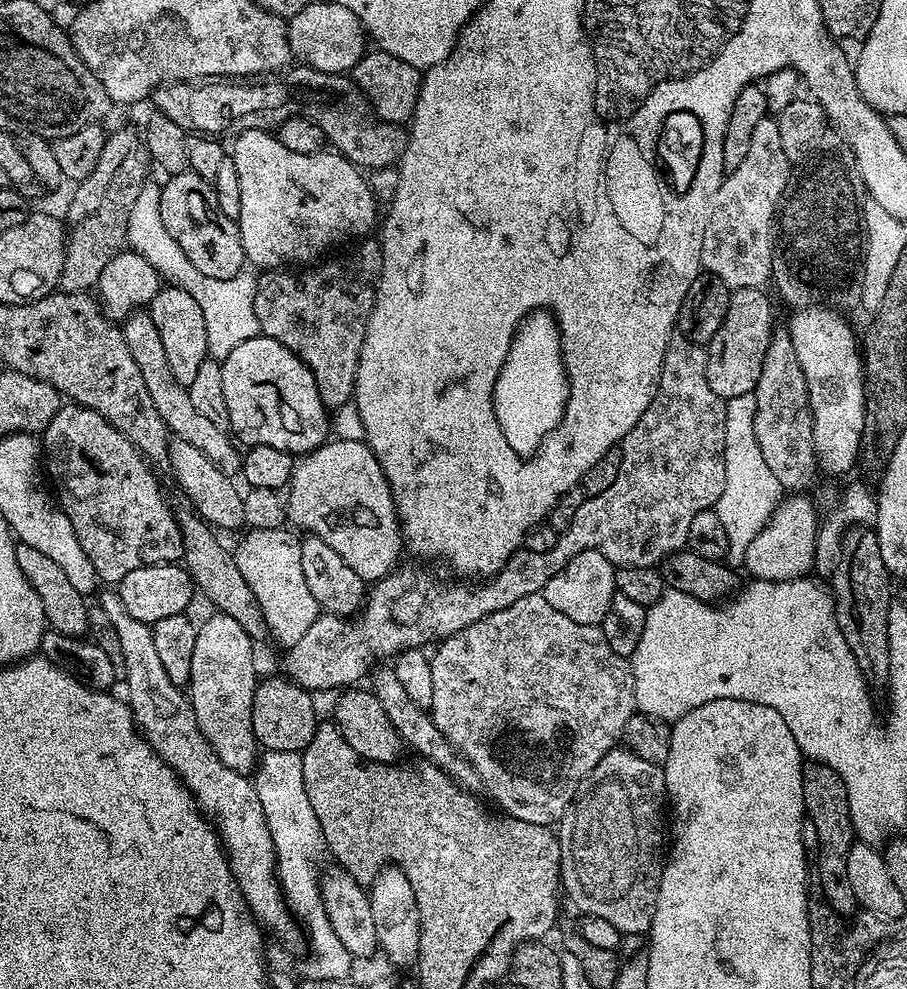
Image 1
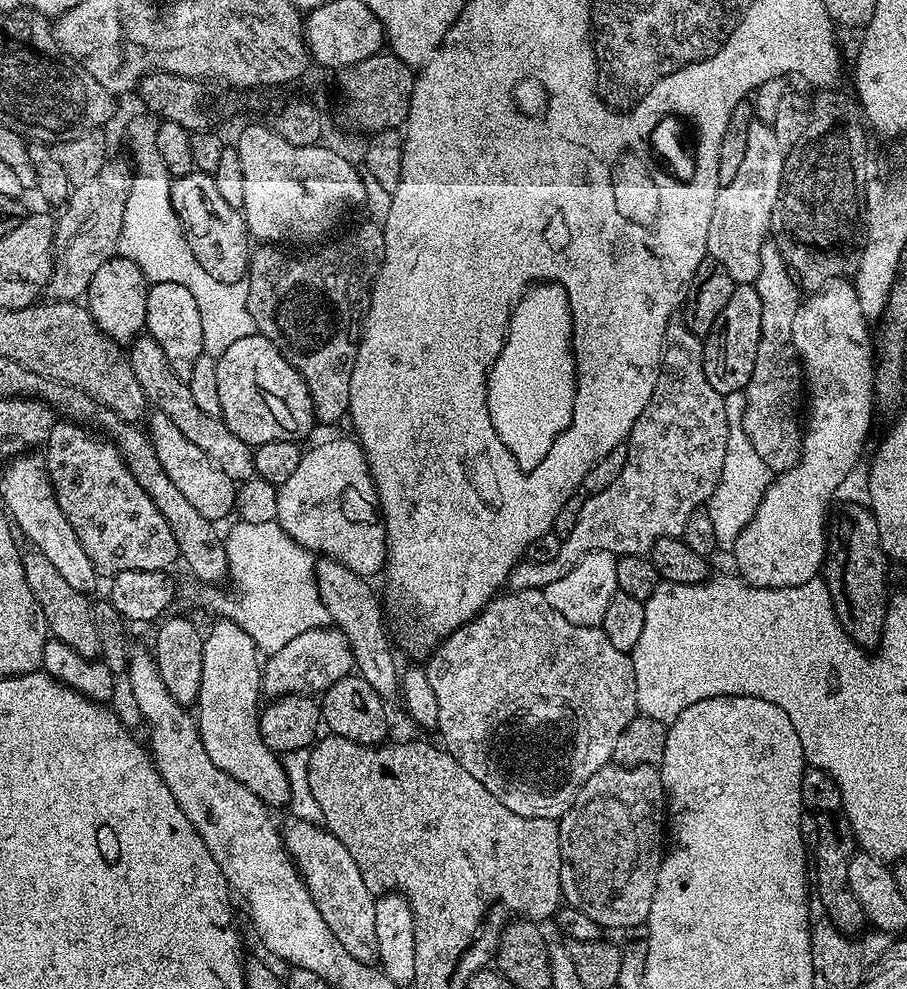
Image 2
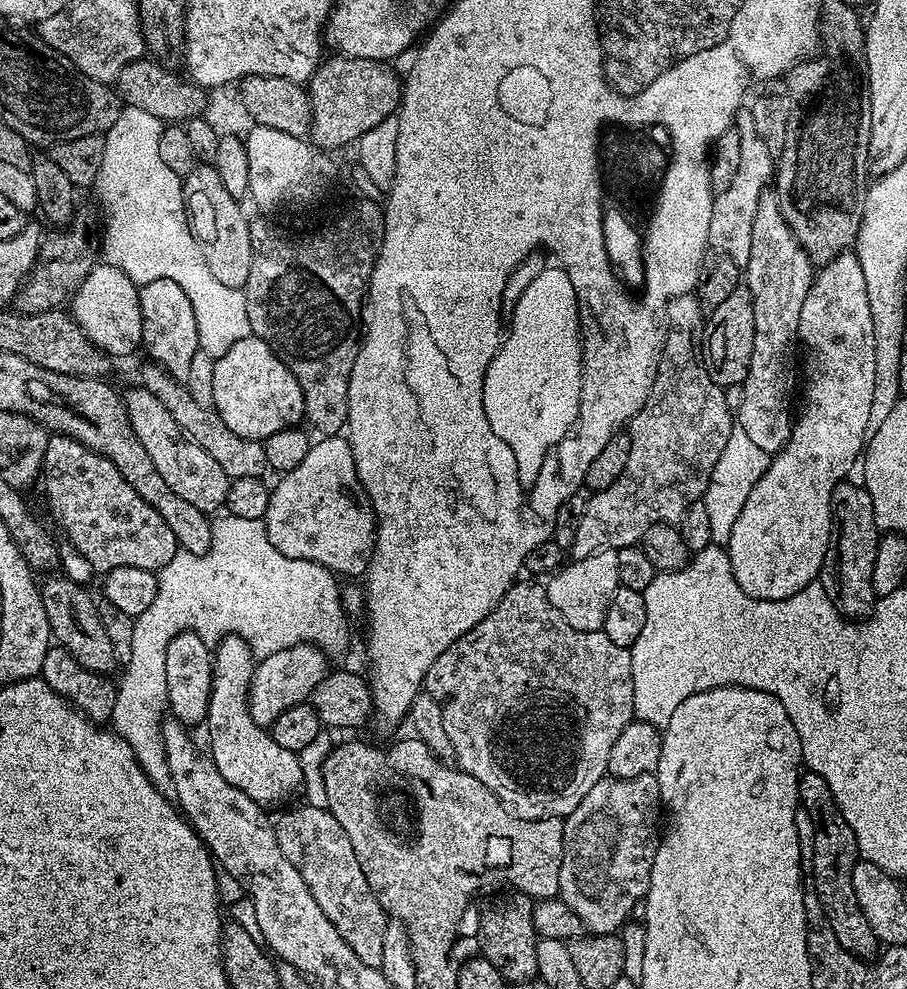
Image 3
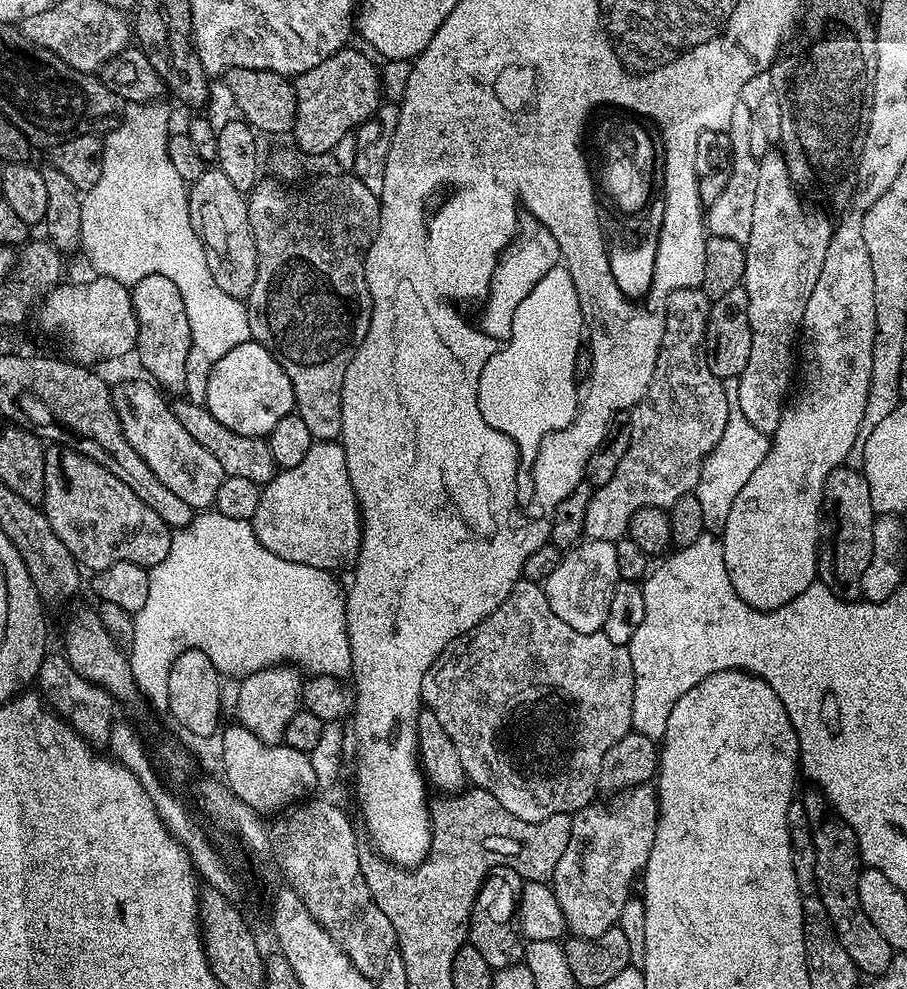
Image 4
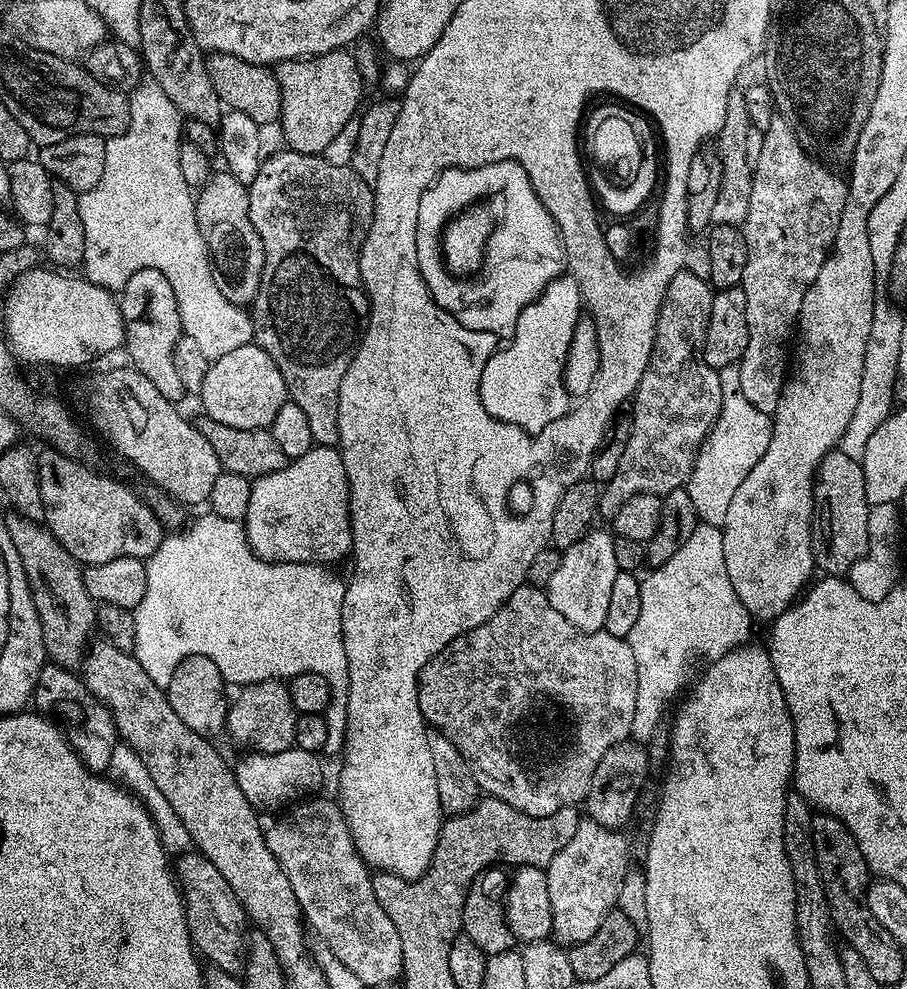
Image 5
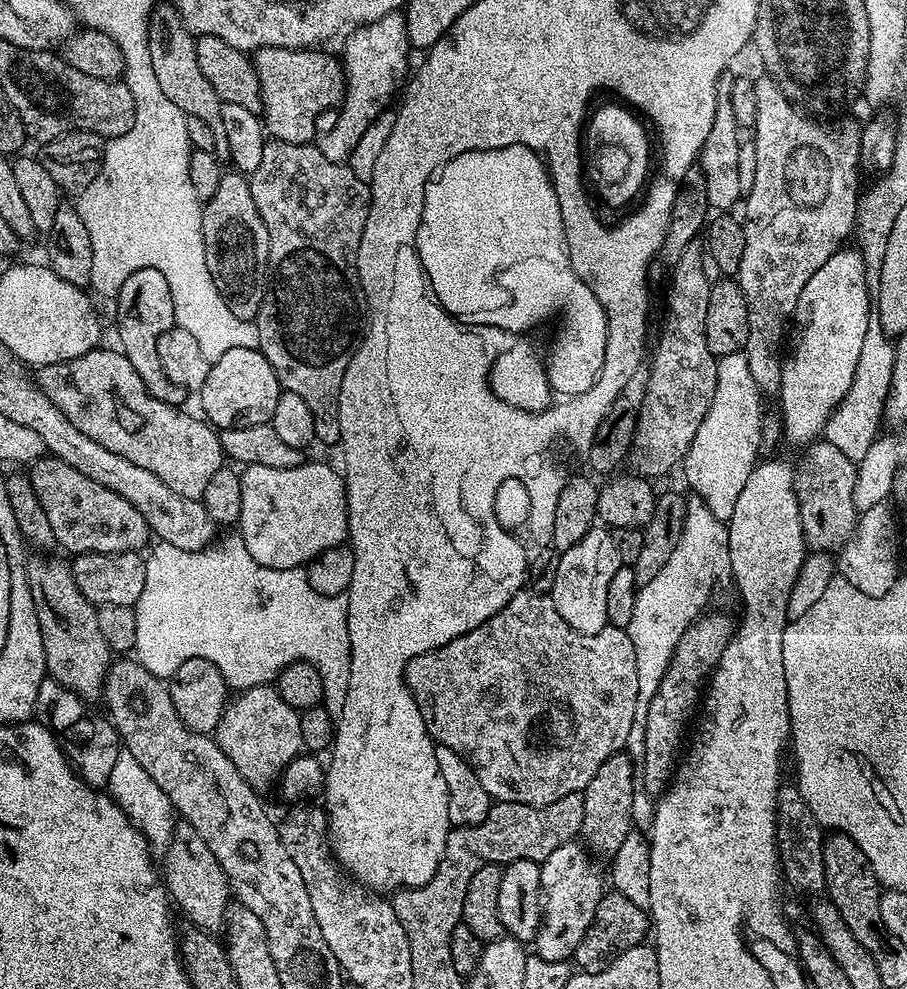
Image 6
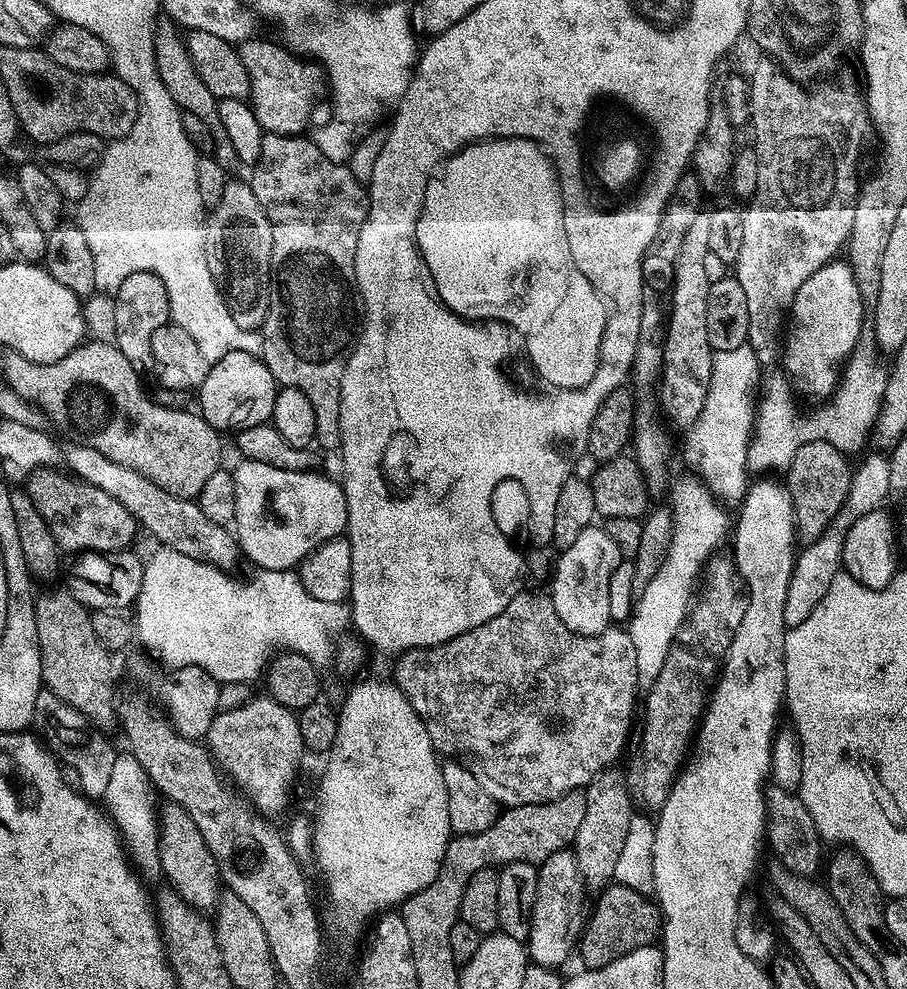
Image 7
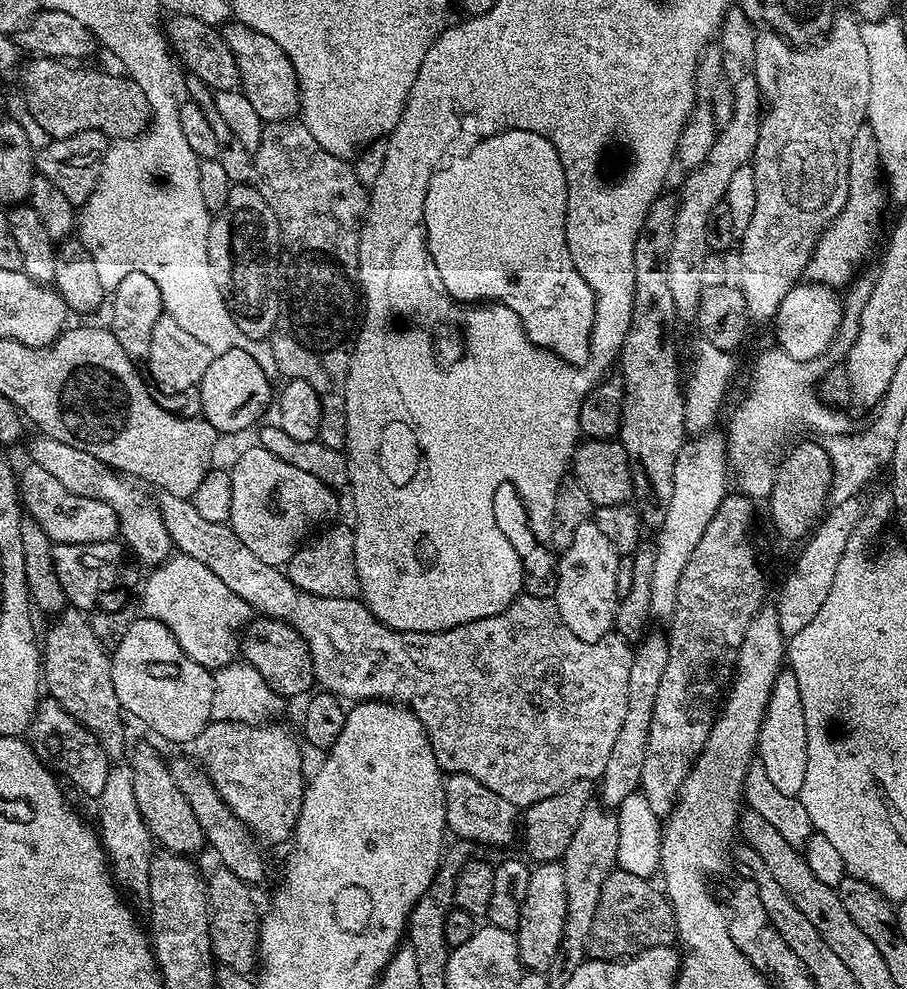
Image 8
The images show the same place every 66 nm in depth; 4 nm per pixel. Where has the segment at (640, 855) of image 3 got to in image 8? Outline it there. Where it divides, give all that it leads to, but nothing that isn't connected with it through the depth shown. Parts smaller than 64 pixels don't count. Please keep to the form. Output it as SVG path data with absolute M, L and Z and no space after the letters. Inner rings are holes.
M540 862L532 868L526 902L522 902L520 921L515 930L520 963L529 972L547 973L558 954L566 926L566 874L560 862Z

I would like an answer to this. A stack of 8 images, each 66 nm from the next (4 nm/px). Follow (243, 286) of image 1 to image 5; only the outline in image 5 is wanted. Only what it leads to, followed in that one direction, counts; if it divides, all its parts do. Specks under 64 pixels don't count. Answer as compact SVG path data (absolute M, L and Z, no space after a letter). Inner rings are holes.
M151 78L135 85L127 93L127 97L128 105L130 106L130 126L122 134L109 136L105 139L106 170L102 174L98 186L94 186L94 190L86 190L79 193L78 196L78 214L82 218L82 230L84 231L82 272L90 282L94 282L98 286L107 288L109 292L116 294L126 286L130 274L138 274L138 270L146 270L147 268L162 270L162 274L166 274L170 286L174 286L174 298L178 298L178 314L180 315L180 326L183 335L194 338L194 342L202 349L202 354L206 354L206 358L211 362L222 358L222 354L230 354L230 350L238 350L238 346L246 346L253 343L252 317L241 305L230 302L230 298L226 298L226 294L222 294L222 290L218 290L218 282L214 282L214 274L208 261L208 251L204 245L204 235L200 233L200 227L198 226L194 192L193 189L189 188L186 178L182 178L182 170L178 166L178 154L182 143L182 117L180 111L176 109L174 102L170 102L170 98L166 98L166 94L162 91L162 86L158 86L158 82L154 82Z

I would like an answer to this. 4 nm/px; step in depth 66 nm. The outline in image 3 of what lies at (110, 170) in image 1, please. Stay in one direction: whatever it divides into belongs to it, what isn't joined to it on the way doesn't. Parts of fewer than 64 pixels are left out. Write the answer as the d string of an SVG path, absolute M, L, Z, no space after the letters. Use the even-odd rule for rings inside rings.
M68 226L63 230L52 230L43 237L40 246L40 258L36 267L28 275L28 279L21 284L16 292L14 301L15 311L21 316L33 316L39 312L51 312L67 305L72 295L82 286L82 282L90 274L90 270L97 263L98 248L92 245L88 232L84 228Z

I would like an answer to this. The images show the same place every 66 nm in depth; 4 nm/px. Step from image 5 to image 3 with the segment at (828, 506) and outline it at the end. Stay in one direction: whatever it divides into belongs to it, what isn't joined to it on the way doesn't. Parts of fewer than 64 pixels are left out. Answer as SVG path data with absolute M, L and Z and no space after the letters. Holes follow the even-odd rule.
M841 482L832 491L832 519L834 539L828 544L828 553L818 577L830 602L845 618L864 618L873 611L878 599L872 588L875 562L878 558L882 533L876 526L872 495L859 483Z

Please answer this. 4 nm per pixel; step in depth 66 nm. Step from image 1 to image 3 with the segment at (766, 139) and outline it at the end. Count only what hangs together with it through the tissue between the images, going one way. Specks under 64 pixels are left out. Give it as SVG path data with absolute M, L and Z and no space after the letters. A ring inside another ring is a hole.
M741 107L736 113L734 126L738 130L739 140L738 174L734 174L726 190L715 193L706 244L711 251L726 254L726 258L734 258L736 264L744 266L750 258L750 242L754 234L754 216L758 214L758 202L774 180L774 152L768 149L771 148L769 141L758 134L751 107Z

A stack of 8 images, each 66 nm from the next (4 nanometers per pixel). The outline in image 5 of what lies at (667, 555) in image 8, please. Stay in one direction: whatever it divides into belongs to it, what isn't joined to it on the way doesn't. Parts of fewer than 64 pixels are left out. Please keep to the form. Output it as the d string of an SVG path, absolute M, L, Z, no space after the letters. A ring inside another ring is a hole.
M697 523L694 531L678 546L678 550L662 566L651 569L640 581L642 590L642 614L634 630L626 637L630 650L634 650L634 666L638 666L638 699L634 701L634 722L630 722L631 739L637 742L651 741L657 735L660 719L668 708L668 703L676 696L676 691L688 680L688 660L705 656L711 662L722 658L735 648L749 643L754 617L742 606L734 586L730 586L730 574L726 574L723 531L713 524Z

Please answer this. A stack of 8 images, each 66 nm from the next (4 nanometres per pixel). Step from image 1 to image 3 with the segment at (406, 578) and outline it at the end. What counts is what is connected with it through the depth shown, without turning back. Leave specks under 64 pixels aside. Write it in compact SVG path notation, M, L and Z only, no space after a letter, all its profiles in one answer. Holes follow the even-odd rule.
M695 295L676 296L668 303L668 314L666 317L666 331L664 333L664 349L660 355L660 361L656 367L656 377L654 378L654 386L648 395L648 401L642 406L642 410L638 410L638 414L632 417L627 425L626 431L632 437L632 445L630 446L630 458L626 458L626 470L622 470L622 474L618 478L614 478L614 482L610 482L610 486L606 486L606 490L591 493L586 502L586 506L582 510L582 518L578 522L578 534L574 538L570 549L572 560L581 560L590 554L602 551L603 548L631 548L639 545L640 539L646 534L646 530L650 530L652 524L670 524L679 525L682 514L691 504L697 503L703 497L706 486L710 482L710 474L714 470L714 466L718 462L718 458L722 454L722 450L726 450L726 442L730 438L734 427L734 412L728 409L729 393L725 389L720 388L710 378L710 374L706 374L704 369L704 361L702 359L701 344L704 338L704 322L706 316L702 311L700 303L696 300ZM298 644L289 649L279 650L276 654L262 657L252 669L252 681L248 691L250 718L258 726L271 729L278 714L290 710L290 706L311 701L314 686L330 671L329 657L313 644Z

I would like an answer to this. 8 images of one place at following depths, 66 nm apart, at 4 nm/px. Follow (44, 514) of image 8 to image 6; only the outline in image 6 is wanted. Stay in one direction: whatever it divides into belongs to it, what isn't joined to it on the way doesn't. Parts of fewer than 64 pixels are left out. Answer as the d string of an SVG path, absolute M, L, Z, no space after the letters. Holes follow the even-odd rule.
M41 456L31 465L27 475L61 549L64 547L71 554L135 552L143 549L143 544L150 540L146 518L142 518L142 514L138 514L122 494L98 486L94 478L86 478L86 474L74 470L74 466L62 462L57 456Z

